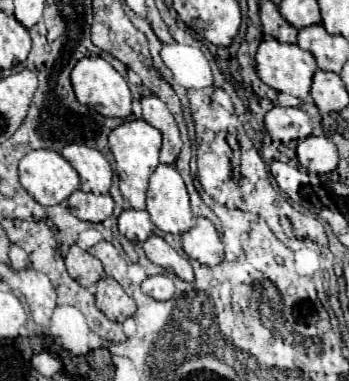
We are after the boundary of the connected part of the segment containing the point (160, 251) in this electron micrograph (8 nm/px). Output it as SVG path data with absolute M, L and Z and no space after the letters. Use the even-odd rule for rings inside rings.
M150 235L148 241L144 243L144 251L146 251L146 257L148 257L154 265L164 267L166 271L174 273L174 275L180 277L182 281L192 281L192 279L194 279L194 271L192 271L190 261L188 261L186 257L178 255L162 237Z

